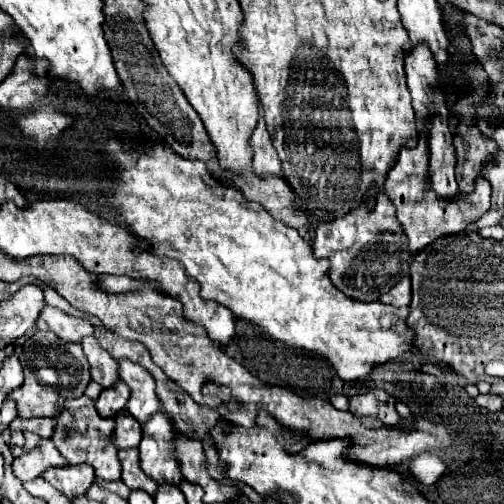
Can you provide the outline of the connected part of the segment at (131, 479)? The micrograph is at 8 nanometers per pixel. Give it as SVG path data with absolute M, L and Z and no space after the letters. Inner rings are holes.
M136 448L120 450L120 462L122 462L122 482L130 490L144 490L148 494L156 492L158 484L150 476L146 476L144 470L140 468L140 456Z

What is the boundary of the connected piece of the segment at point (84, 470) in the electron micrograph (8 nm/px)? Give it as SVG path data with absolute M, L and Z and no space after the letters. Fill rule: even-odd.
M78 464L78 466L48 468L48 472L44 472L42 478L60 492L64 492L68 498L78 498L86 494L96 476L90 464Z

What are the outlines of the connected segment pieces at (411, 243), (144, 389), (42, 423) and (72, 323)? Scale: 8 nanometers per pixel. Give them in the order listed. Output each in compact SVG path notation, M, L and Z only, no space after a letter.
M426 132L420 134L418 146L416 148L402 148L398 154L398 160L394 168L388 172L386 182L384 182L384 192L396 206L396 218L400 220L404 234L408 236L408 250L414 256L416 252L424 250L428 244L432 244L440 236L450 236L450 234L460 234L466 230L468 224L476 222L484 212L490 208L490 196L492 188L484 178L478 178L474 184L474 192L464 196L462 194L446 202L434 194L428 182L428 148L426 148Z
M122 358L118 360L118 376L132 390L132 396L128 400L128 412L136 420L140 420L140 424L144 424L154 412L160 410L160 400L156 400L154 380L150 372L146 368L140 368L140 364Z
M16 418L16 420L12 420L10 430L12 432L16 432L16 430L30 430L30 432L40 434L40 438L50 438L54 426L56 426L54 418L30 418L30 420Z
M52 306L42 308L40 320L64 342L80 342L84 336L94 334L94 326L86 318L68 316Z

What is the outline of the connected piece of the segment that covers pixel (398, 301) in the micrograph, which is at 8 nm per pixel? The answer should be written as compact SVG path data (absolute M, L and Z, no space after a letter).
M404 278L396 288L392 288L388 294L380 296L382 303L395 307L408 307L411 302L411 281Z

